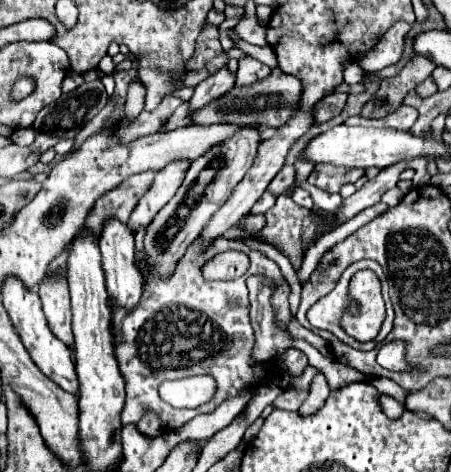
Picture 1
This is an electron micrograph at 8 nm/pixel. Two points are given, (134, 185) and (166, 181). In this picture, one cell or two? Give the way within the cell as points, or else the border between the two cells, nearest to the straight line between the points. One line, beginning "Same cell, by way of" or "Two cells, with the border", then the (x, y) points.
Two cells, with the border (127, 223), (131, 214), (135, 211), (139, 200), (148, 192), (148, 189), (151, 189), (152, 181), (155, 181), (158, 171)

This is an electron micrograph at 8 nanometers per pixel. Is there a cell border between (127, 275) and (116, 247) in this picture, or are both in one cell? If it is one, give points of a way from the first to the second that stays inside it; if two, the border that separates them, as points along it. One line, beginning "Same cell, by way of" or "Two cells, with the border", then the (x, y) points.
Same cell, by way of (119, 261)

